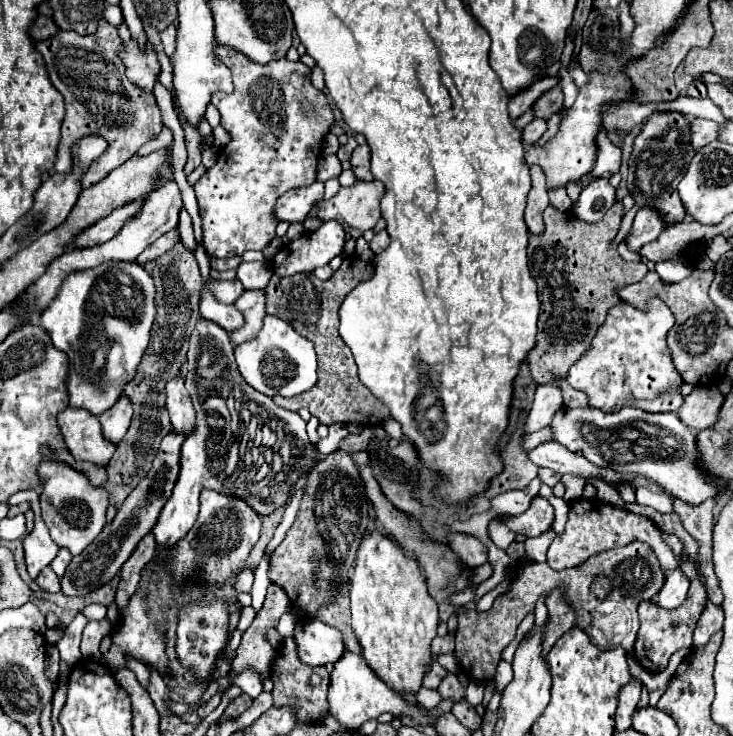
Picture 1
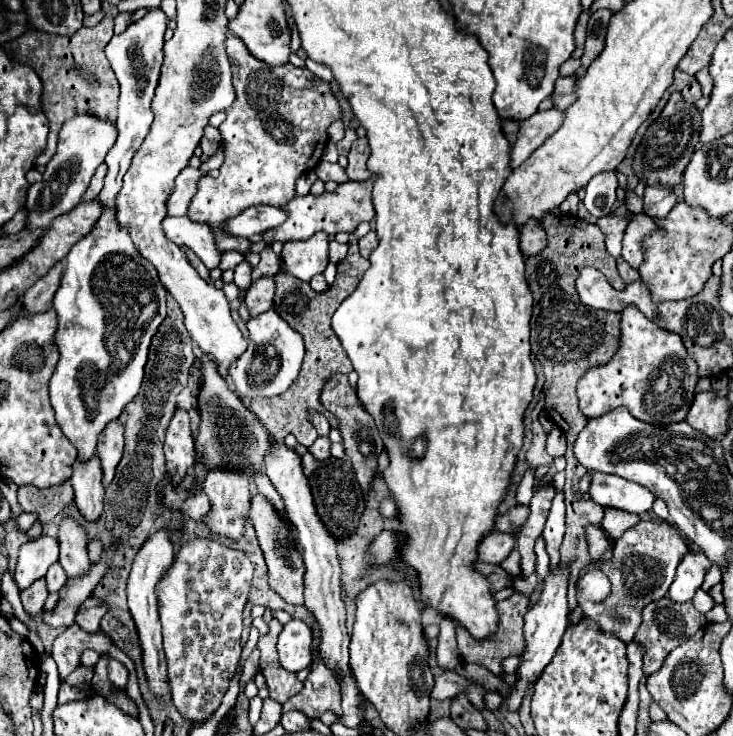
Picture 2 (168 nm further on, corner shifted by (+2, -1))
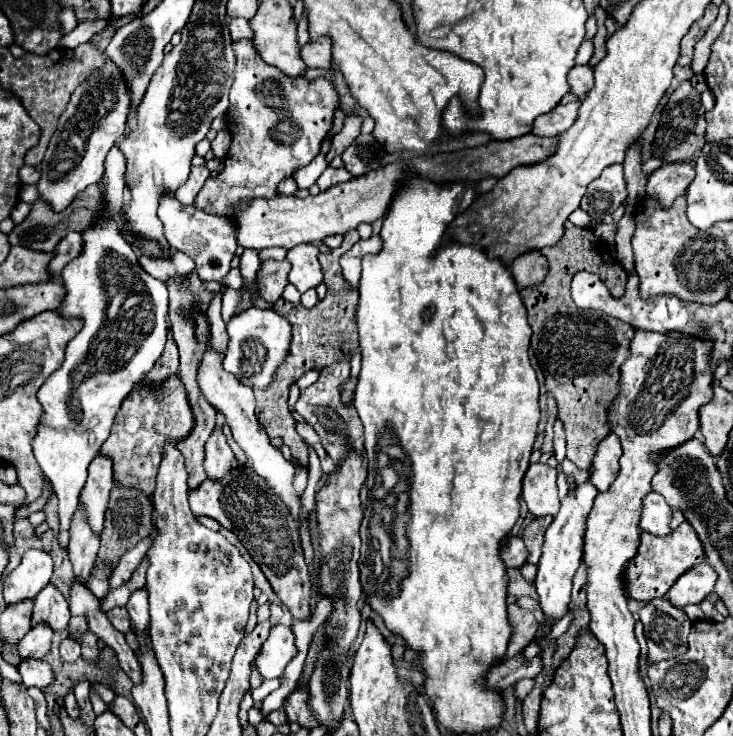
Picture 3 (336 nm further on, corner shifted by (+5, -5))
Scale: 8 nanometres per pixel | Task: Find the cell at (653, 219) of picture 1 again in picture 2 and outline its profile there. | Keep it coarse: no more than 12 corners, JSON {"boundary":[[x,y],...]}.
{"boundary":[[647,186],[643,214],[663,220],[677,202],[675,190]]}

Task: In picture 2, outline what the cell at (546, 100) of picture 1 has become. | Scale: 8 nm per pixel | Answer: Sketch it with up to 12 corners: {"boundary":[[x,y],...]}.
{"boundary":[[573,76],[559,78],[551,94],[553,108],[565,110],[573,98]]}

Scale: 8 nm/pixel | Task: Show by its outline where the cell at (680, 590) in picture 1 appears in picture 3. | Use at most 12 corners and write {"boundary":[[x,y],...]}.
{"boundary":[[702,562],[666,594],[674,606],[700,604],[714,590],[716,570]]}

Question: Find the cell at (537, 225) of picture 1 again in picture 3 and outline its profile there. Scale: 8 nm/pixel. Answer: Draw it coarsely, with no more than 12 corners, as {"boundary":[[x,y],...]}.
{"boundary":[[522,254],[512,264],[518,290],[544,282],[548,260]]}

